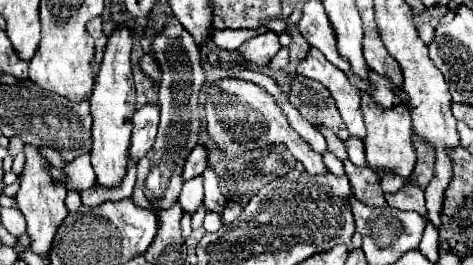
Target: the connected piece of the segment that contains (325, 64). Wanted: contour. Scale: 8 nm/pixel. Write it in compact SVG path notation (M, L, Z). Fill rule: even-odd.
M314 47L310 49L308 57L300 61L296 73L320 81L334 97L334 103L340 111L340 117L342 117L348 133L352 137L358 137L358 139L366 137L366 127L364 127L364 119L362 119L362 111L360 111L362 93L356 87L352 87L346 73L342 73L338 67L334 67Z

